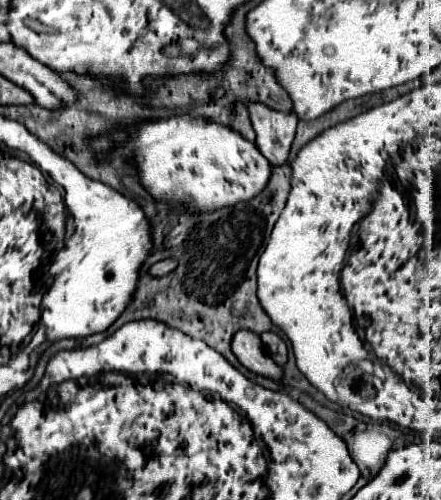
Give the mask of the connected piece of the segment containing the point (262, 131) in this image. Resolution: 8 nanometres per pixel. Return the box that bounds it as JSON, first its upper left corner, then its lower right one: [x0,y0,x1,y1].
[249,104,297,166]

